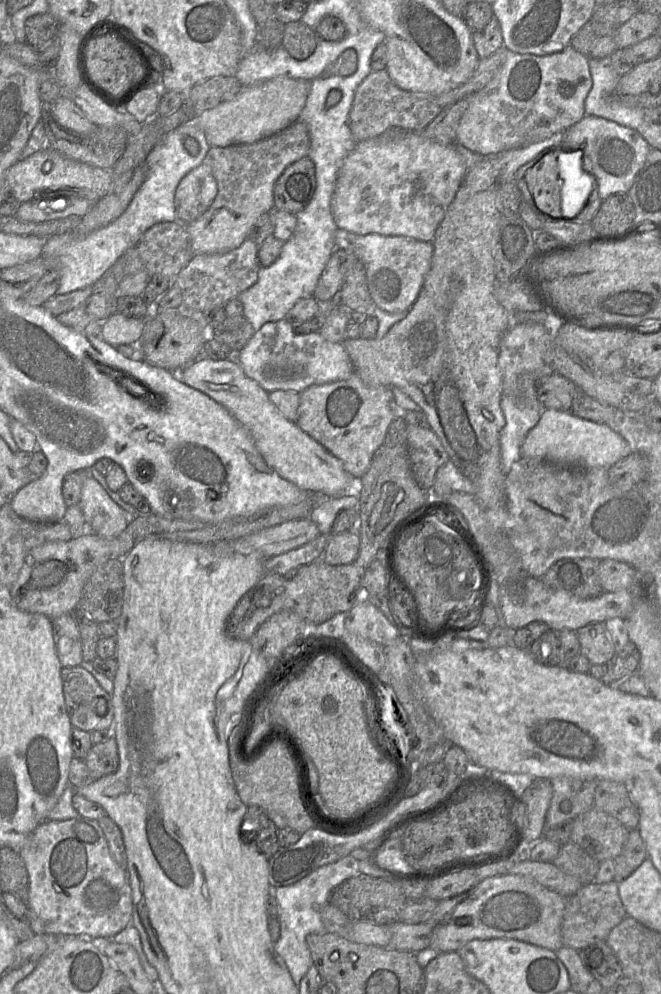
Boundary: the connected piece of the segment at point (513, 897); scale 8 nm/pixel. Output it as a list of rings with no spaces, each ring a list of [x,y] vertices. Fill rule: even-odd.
[[[504,874],[481,880],[458,896],[438,901],[426,922],[432,928],[429,948],[454,952],[471,940],[506,938],[557,951],[562,944],[561,925],[566,897],[519,874]]]

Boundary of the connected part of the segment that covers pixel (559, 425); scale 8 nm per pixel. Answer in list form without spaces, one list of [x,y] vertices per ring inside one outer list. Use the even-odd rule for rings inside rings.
[[[544,409],[538,423],[526,435],[521,457],[543,459],[565,467],[610,467],[632,453],[627,441],[607,423],[580,418],[569,411]]]

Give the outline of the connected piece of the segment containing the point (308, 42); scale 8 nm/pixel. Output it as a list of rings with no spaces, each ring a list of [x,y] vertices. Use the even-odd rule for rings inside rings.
[[[297,21],[285,25],[282,46],[295,60],[305,60],[316,49],[318,40],[316,30]]]

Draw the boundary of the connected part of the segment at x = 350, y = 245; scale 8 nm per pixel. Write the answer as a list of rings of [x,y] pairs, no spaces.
[[[344,229],[335,231],[337,248],[351,252],[365,268],[366,283],[375,305],[390,313],[408,311],[417,299],[430,270],[433,245],[404,236],[385,236],[380,234],[360,235]]]

